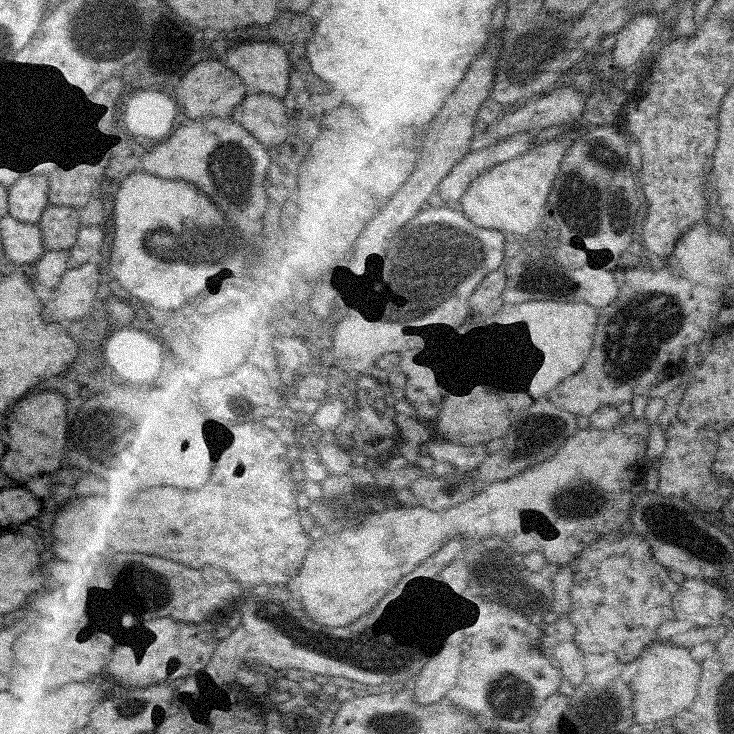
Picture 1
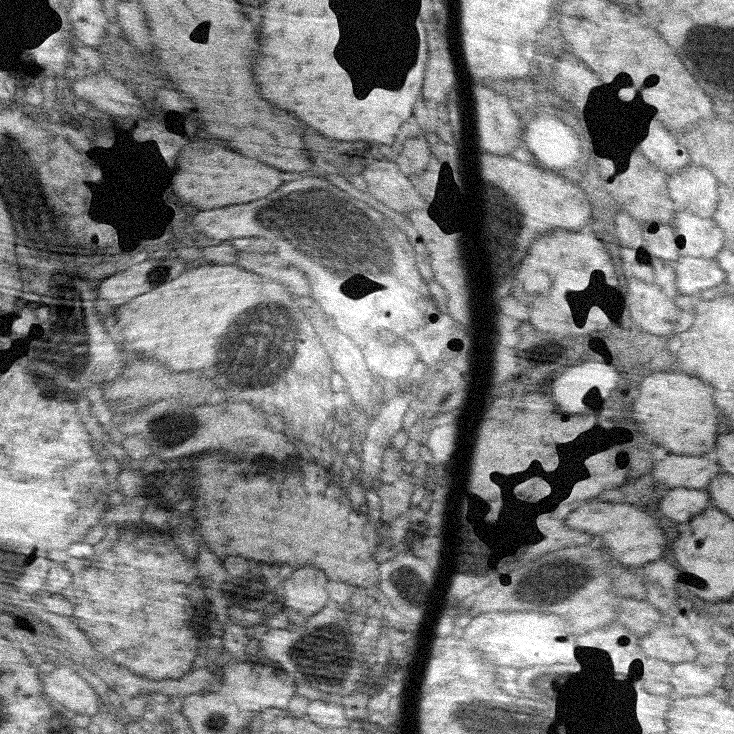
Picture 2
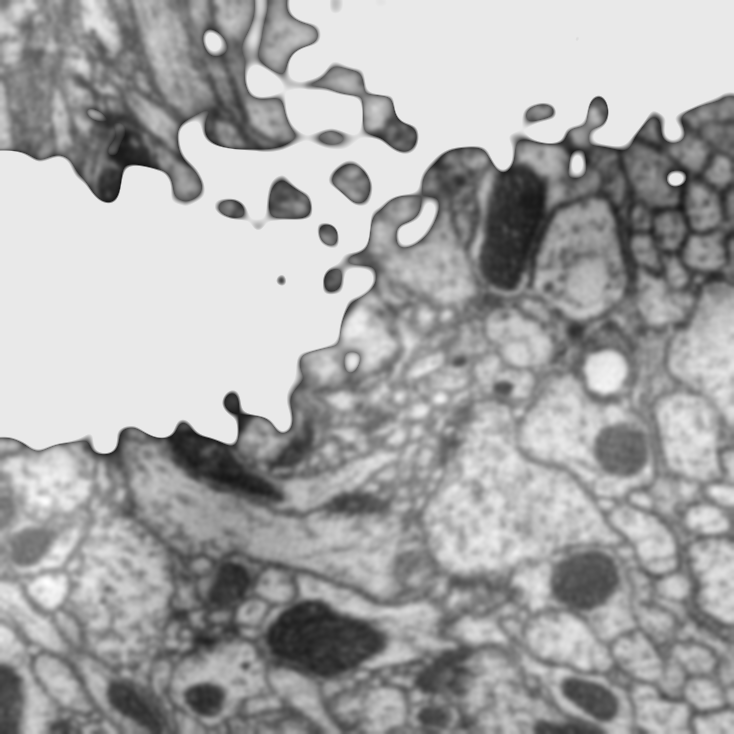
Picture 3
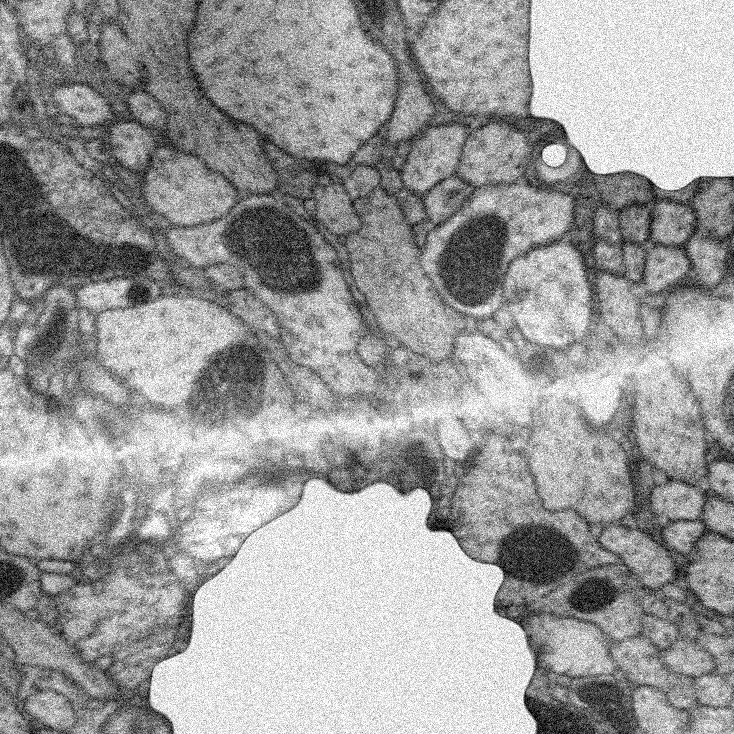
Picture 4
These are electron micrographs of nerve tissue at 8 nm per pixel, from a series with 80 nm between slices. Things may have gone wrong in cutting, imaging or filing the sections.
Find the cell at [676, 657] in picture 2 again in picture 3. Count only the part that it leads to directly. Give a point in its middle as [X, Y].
[697, 660]

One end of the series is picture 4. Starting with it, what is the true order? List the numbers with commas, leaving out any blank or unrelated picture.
4, 2, 3, 1

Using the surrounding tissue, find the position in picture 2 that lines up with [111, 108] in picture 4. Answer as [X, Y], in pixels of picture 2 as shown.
[130, 100]

